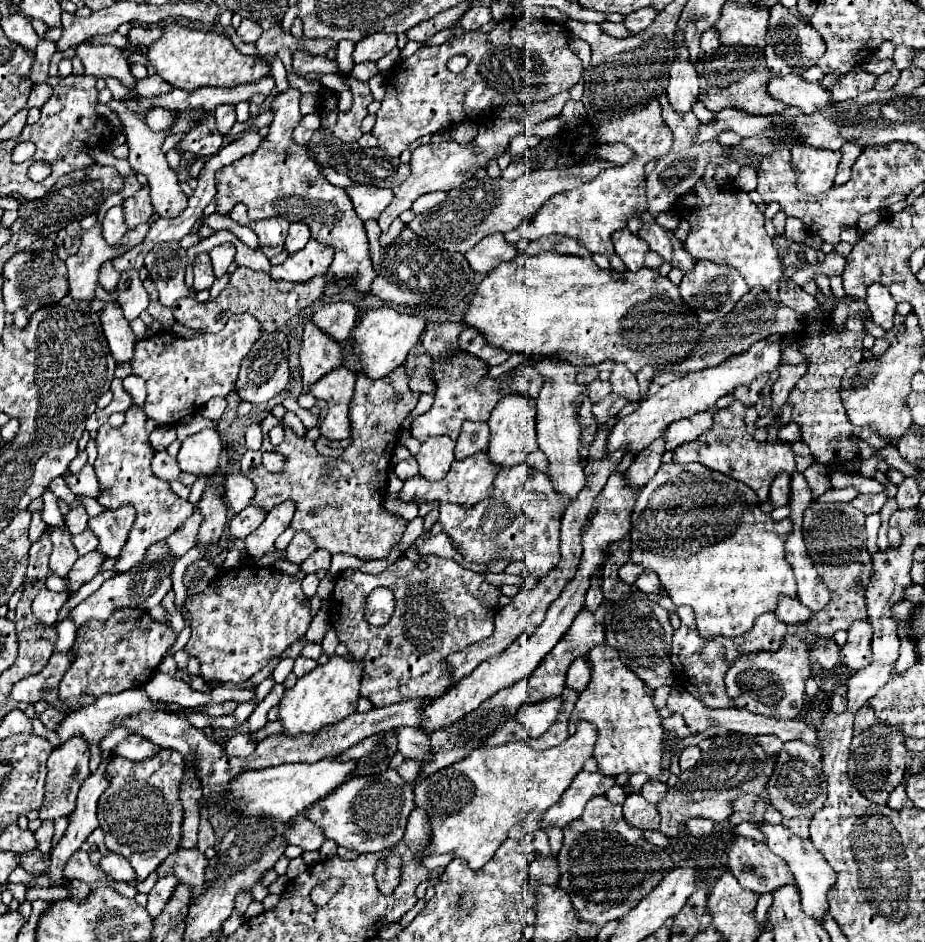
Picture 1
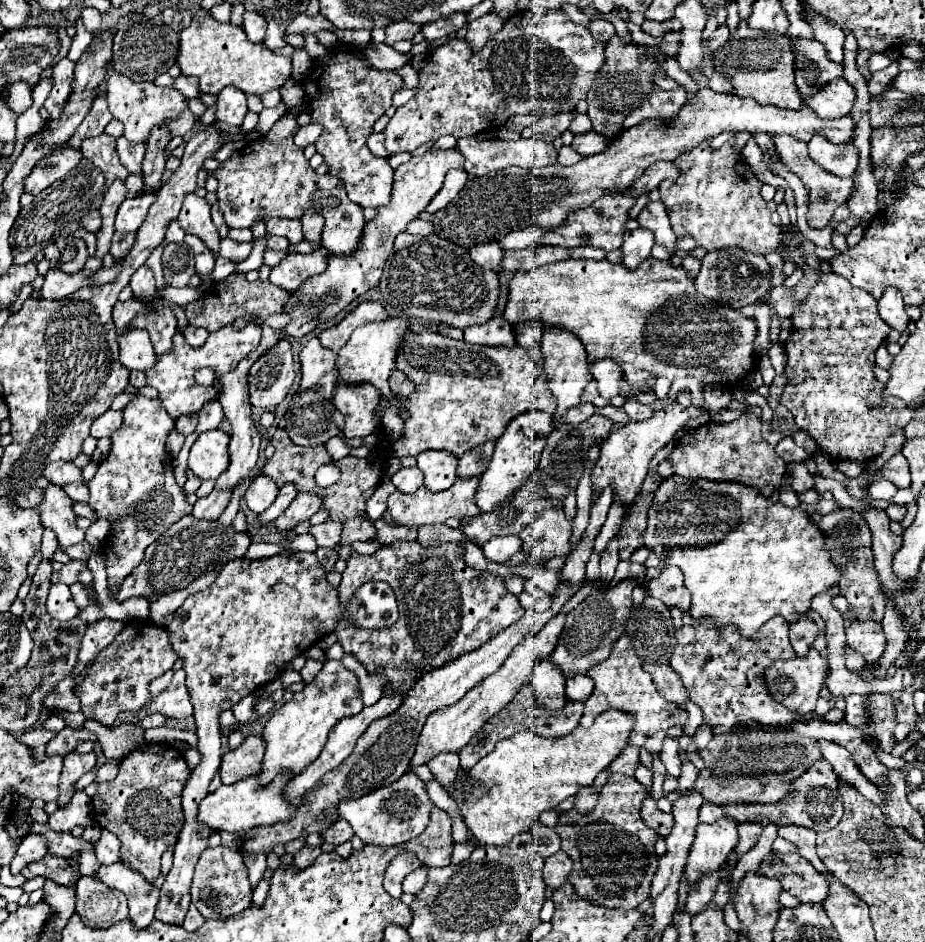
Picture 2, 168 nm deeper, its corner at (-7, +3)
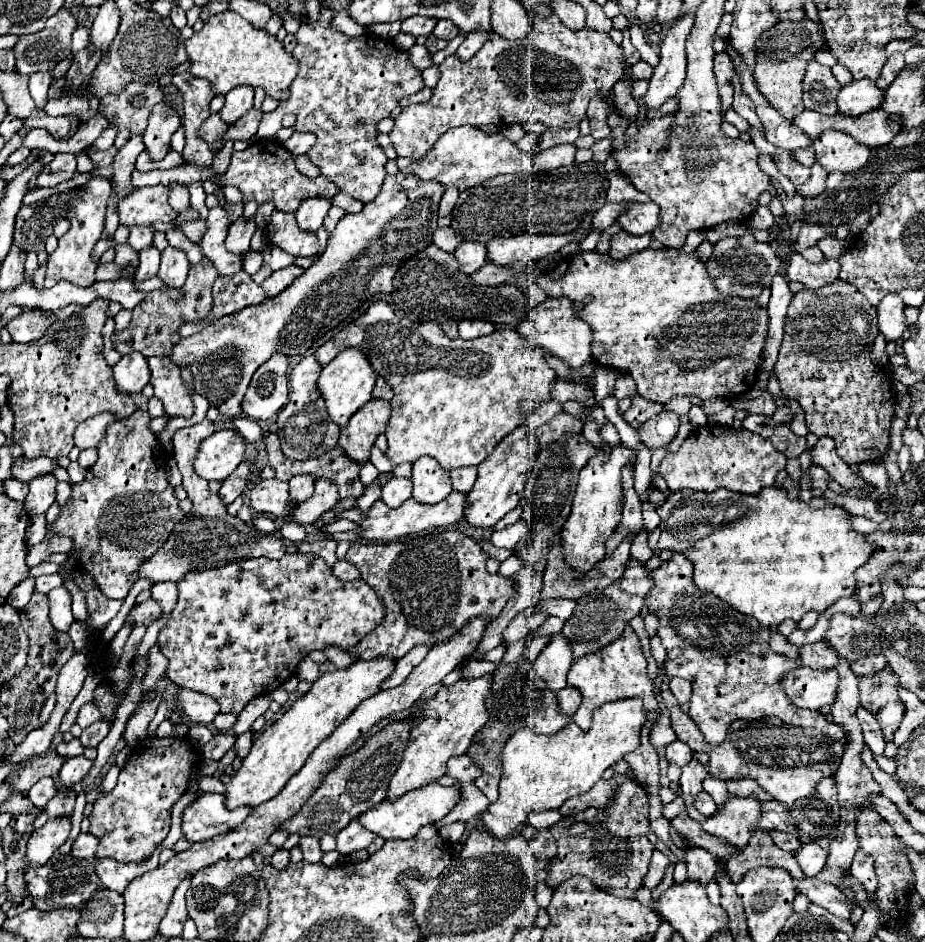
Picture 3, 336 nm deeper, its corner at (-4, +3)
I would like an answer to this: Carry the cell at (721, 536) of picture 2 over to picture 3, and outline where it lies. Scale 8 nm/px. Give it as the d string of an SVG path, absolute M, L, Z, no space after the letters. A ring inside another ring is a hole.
M765 487L757 495L741 495L719 489L717 493L675 491L657 507L661 517L661 537L657 547L671 549L691 559L695 567L695 585L715 593L743 615L759 619L765 627L775 627L783 619L799 621L807 611L823 613L841 597L853 597L857 591L855 571L875 553L875 545L865 541L849 525L849 513L825 497L813 497L809 503L791 499L783 487Z

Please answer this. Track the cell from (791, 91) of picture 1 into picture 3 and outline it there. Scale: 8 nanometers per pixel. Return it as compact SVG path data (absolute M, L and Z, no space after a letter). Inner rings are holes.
M861 79L841 87L837 105L839 105L839 113L857 117L873 109L879 109L883 105L883 99L885 99L885 93L875 85L875 81Z

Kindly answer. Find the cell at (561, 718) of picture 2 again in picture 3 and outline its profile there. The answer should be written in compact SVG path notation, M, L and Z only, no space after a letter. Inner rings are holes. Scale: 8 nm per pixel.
M527 659L515 661L515 663L503 663L497 665L497 669L491 673L491 695L485 701L485 707L489 711L489 721L475 733L473 743L467 751L467 755L483 769L483 775L475 779L475 785L479 791L487 795L489 801L497 799L497 785L501 779L501 749L507 743L507 739L519 731L521 727L529 727L535 733L557 733L563 729L569 721L563 719L563 715L557 713L557 703L545 703L539 701L539 675L535 673L533 665Z

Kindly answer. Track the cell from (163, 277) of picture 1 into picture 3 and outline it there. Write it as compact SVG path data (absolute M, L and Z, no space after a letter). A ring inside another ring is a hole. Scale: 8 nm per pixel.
M167 247L161 253L161 269L159 269L159 279L169 285L169 287L181 287L187 279L189 273L189 261L183 255L183 251Z

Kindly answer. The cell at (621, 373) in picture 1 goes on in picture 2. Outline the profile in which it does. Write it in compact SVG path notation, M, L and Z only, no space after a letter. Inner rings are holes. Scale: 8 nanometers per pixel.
M626 397L626 401L624 401L624 407L622 407L628 415L630 415L630 419L632 421L642 421L642 419L648 419L650 415L652 415L652 407L648 407L648 405L644 405L644 403L640 403L636 397Z

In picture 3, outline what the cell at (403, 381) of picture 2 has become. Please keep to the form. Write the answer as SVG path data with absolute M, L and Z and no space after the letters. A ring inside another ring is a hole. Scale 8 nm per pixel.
M377 377L371 399L385 399L385 401L391 401L391 397L393 397L393 391L391 391L389 383L385 383L381 377Z

